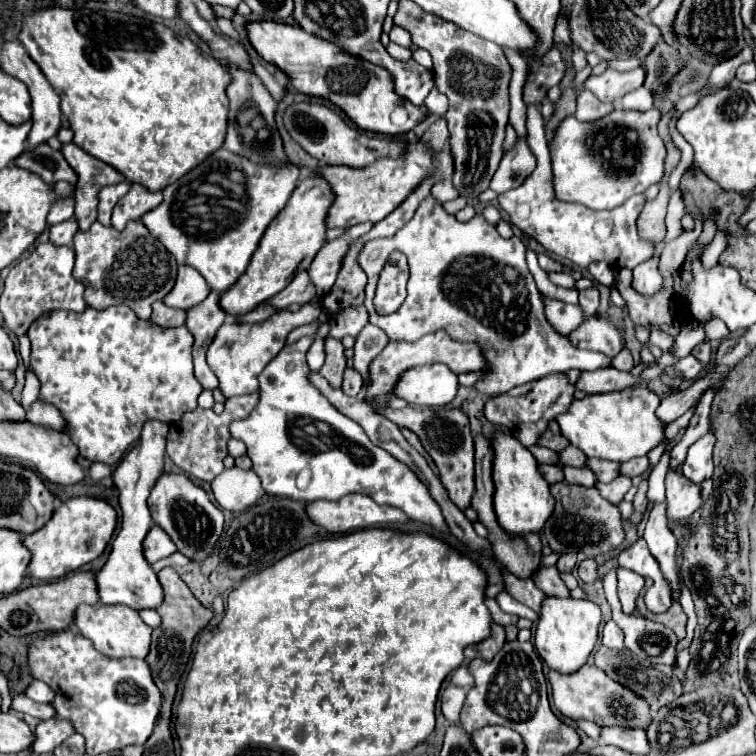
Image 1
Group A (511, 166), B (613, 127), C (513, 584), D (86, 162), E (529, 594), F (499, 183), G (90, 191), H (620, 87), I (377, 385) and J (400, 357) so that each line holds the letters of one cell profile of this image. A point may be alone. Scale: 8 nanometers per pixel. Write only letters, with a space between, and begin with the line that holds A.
A F
B
C E
D G
H
I J

